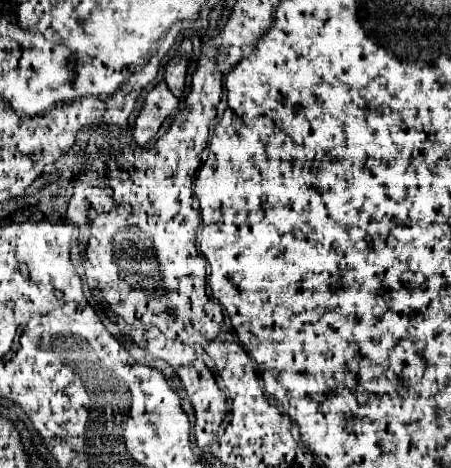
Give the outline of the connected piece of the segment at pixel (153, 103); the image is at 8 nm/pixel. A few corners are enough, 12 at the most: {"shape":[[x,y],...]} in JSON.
{"shape":[[164,81],[146,93],[134,127],[142,147],[156,137],[180,99]]}

